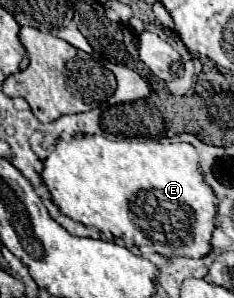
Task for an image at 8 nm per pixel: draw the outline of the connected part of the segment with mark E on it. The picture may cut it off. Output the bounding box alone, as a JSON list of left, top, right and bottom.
[41,134,215,258]

